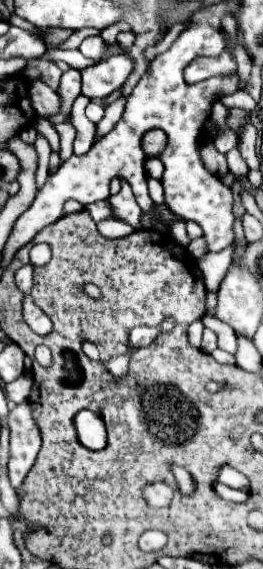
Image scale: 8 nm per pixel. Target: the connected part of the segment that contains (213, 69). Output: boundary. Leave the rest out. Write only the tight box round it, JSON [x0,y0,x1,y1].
[185,47,235,83]

